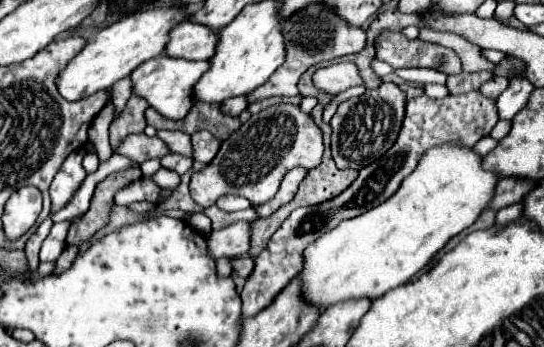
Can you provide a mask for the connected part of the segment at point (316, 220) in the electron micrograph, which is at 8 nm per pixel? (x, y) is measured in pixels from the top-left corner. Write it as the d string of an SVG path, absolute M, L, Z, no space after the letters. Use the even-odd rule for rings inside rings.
M469 91L463 95L447 95L443 99L431 99L427 95L421 95L407 101L405 119L403 119L399 137L379 161L363 167L359 171L359 177L351 183L351 187L347 187L347 191L339 193L335 199L329 199L327 203L295 209L287 217L287 221L277 229L269 245L255 259L255 271L251 273L251 277L247 279L241 291L243 317L247 315L251 317L261 309L265 309L267 303L271 303L275 295L303 269L303 251L307 249L307 245L315 243L321 235L337 227L343 219L353 219L369 211L371 207L377 207L383 201L387 201L399 189L401 181L417 167L421 155L429 147L435 147L447 141L475 145L479 139L491 133L497 121L499 121L499 115L497 115L495 99L487 99L479 91Z

